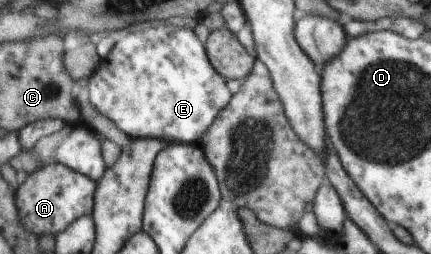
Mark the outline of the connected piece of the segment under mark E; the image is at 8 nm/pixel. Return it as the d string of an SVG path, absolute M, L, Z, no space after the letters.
M175 26L167 30L149 28L149 32L133 32L125 38L119 38L118 35L115 42L111 54L103 62L100 61L99 67L88 80L88 100L91 100L94 108L109 116L127 134L167 140L167 144L200 144L220 112L232 102L234 95L227 88L226 78L217 72L209 59L206 44L187 28L177 28L175 34Z

